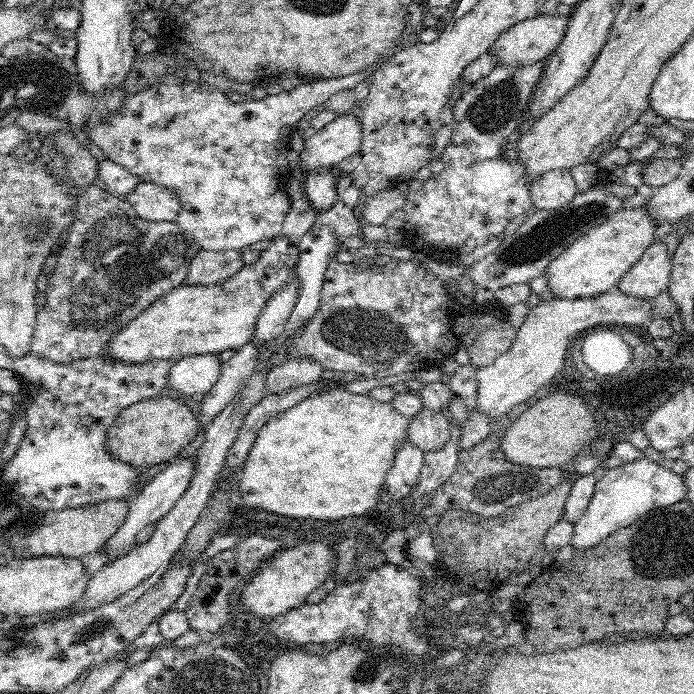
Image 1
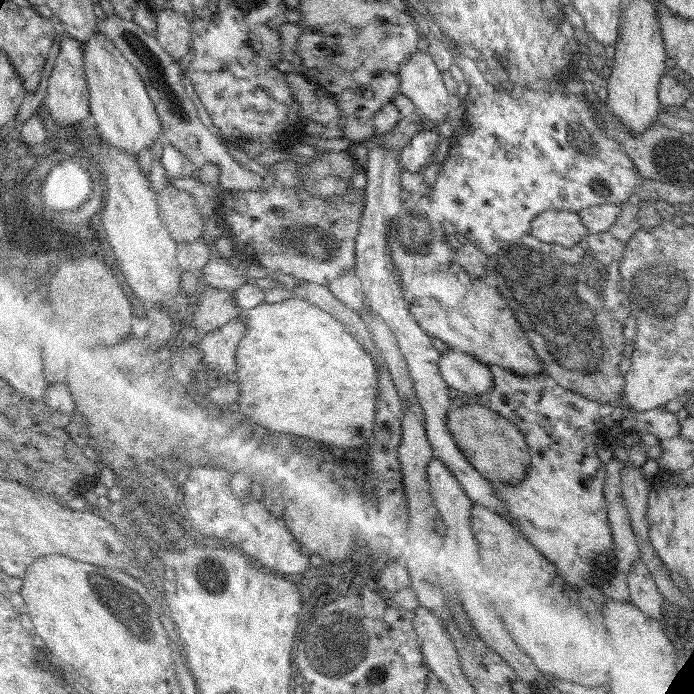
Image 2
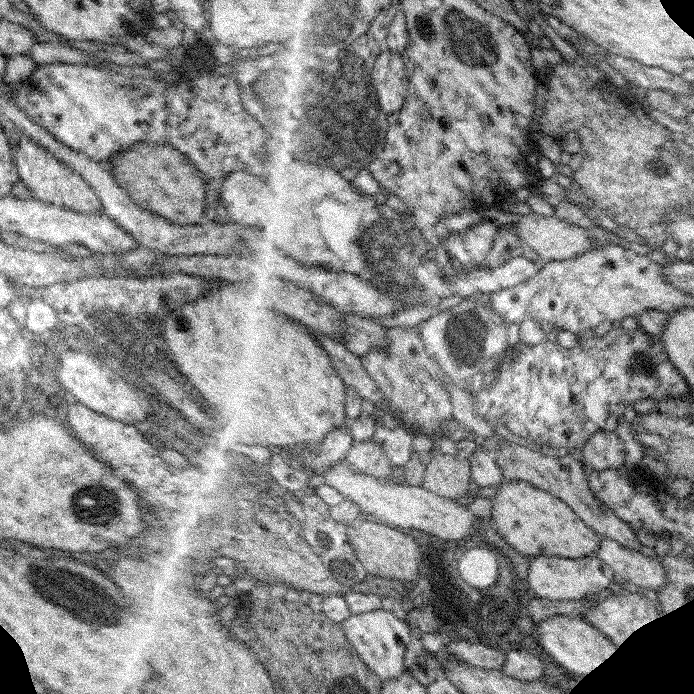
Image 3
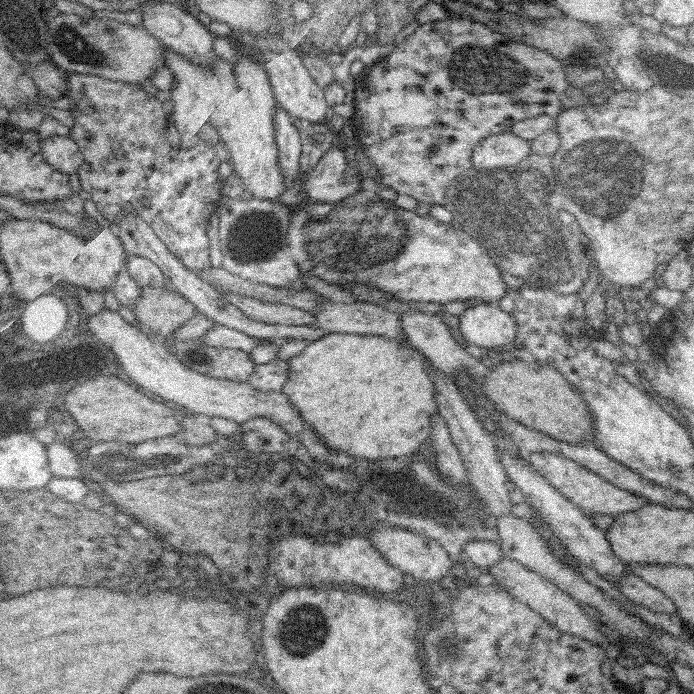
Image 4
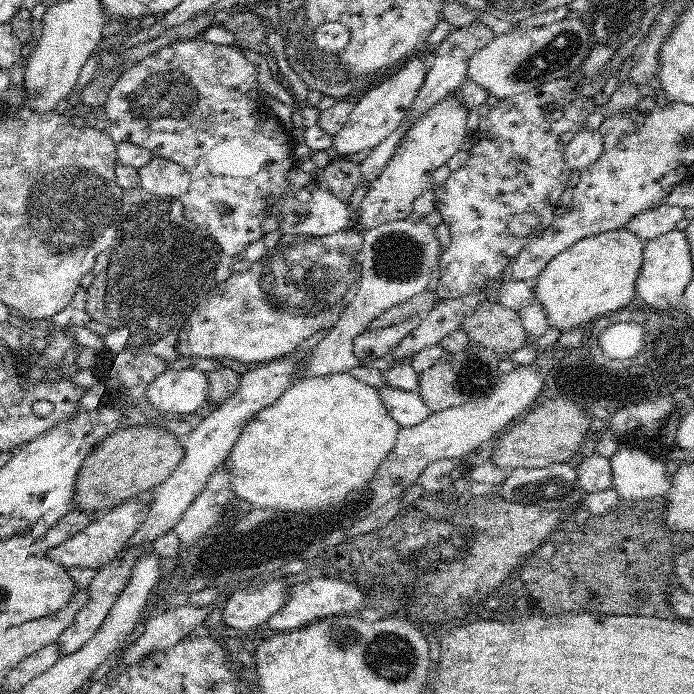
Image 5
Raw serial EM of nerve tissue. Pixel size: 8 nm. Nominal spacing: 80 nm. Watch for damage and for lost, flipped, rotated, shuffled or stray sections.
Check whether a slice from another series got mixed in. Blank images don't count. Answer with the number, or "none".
none

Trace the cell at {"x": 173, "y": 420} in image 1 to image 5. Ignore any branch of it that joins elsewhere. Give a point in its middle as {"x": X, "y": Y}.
{"x": 132, "y": 460}

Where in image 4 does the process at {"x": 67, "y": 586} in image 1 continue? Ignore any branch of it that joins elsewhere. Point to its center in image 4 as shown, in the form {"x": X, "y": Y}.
{"x": 657, "y": 535}

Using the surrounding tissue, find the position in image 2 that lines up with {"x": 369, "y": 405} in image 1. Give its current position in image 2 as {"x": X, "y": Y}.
{"x": 273, "y": 306}

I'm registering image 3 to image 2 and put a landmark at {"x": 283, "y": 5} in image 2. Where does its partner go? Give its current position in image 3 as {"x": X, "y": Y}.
{"x": 630, "y": 329}

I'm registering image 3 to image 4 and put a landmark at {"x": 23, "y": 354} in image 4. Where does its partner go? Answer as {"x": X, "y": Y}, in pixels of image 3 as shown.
{"x": 459, "y": 590}

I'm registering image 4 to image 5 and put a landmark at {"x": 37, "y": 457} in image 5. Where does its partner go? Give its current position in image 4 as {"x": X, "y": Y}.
{"x": 655, "y": 425}

